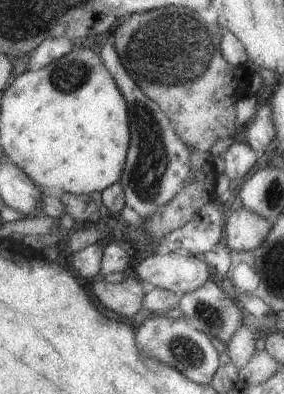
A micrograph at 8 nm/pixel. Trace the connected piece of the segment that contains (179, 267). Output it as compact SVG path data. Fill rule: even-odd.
M172 252L162 255L153 253L134 268L136 278L147 287L168 289L178 298L202 286L210 277L209 264L194 255Z

